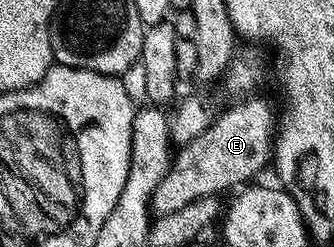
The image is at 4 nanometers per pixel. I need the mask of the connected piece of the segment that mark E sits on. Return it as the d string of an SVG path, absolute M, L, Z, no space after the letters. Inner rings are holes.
M256 96L237 100L240 102L230 106L221 117L217 116L206 127L206 131L198 135L198 139L190 139L190 143L175 150L172 168L152 192L150 209L156 217L170 215L187 207L189 203L194 203L194 199L216 197L227 189L235 190L259 178L256 176L267 165L269 168L274 157L274 134L278 129L278 117L275 112L272 114L272 105L266 98Z

